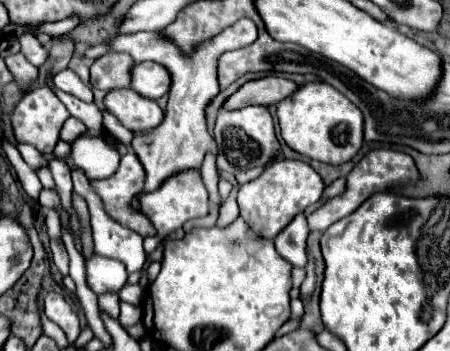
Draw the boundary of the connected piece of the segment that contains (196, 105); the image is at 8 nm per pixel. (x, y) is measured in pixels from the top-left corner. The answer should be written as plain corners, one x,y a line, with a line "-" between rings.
241,18
237,24
225,28
215,36
213,40
207,40
205,44
197,44
197,48
191,48
191,52
177,50
177,44
171,44
167,36
161,32
135,32
135,34
123,34
117,36
117,40
109,46
97,46
91,48
87,54
91,58
99,58
107,50
125,52
135,62
151,60
161,64
171,74
171,88
169,88
169,100
165,106
165,118
163,122
153,128
149,134
135,134
131,146
135,154
139,156
141,164
147,170
145,180
145,192
155,190
165,178
169,178
175,172
187,170
187,168
199,168
203,162
203,156
209,152
209,148
215,148
213,138
207,134
205,124
205,106
209,100
219,92
219,80
217,80
217,60
227,50
237,50
243,46
253,44
257,40
257,28
253,20

